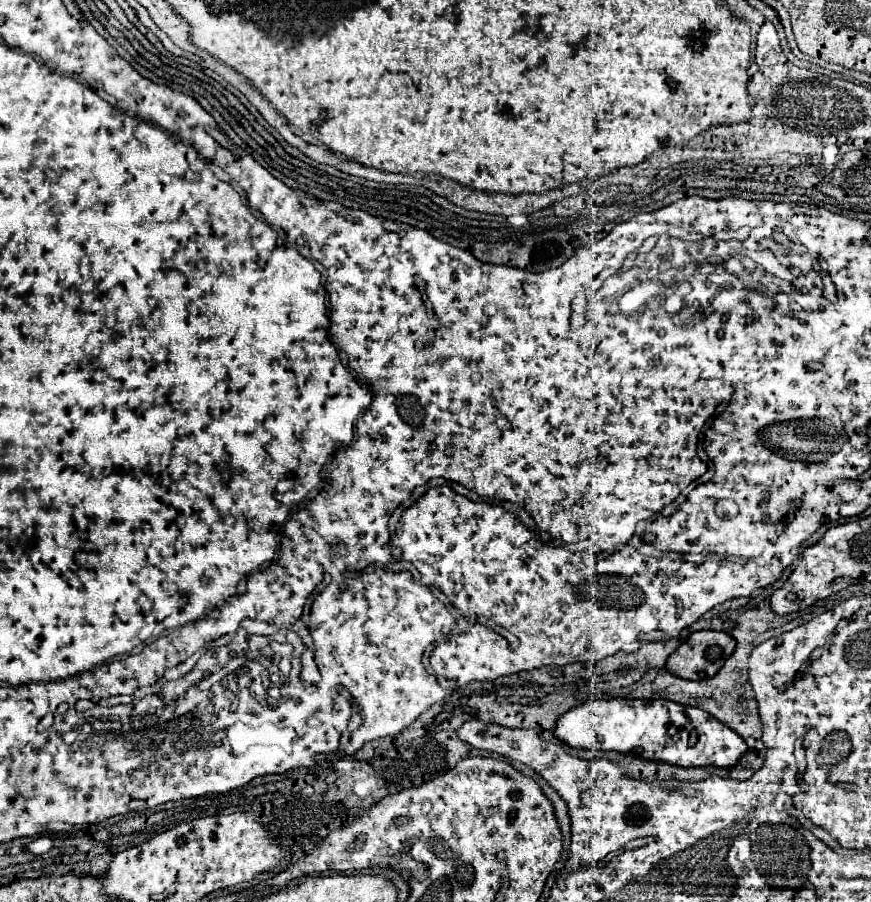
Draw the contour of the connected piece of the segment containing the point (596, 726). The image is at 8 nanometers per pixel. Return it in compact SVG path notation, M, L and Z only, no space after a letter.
M595 699L585 701L557 719L553 735L575 749L599 749L643 755L679 767L733 767L745 753L745 741L713 715L663 699Z

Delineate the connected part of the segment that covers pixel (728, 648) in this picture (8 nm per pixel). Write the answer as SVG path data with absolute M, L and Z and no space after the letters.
M721 631L691 633L667 659L667 671L681 679L701 681L713 677L735 651L735 639Z

